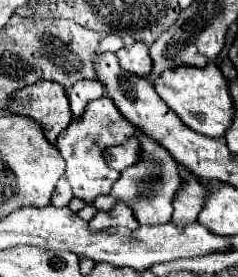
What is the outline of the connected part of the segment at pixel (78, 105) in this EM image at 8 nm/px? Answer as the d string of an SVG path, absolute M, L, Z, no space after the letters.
M81 80L77 84L73 84L73 88L67 92L69 100L71 100L71 112L73 116L81 116L87 102L89 100L95 100L95 98L101 98L105 92L103 84L99 80Z

